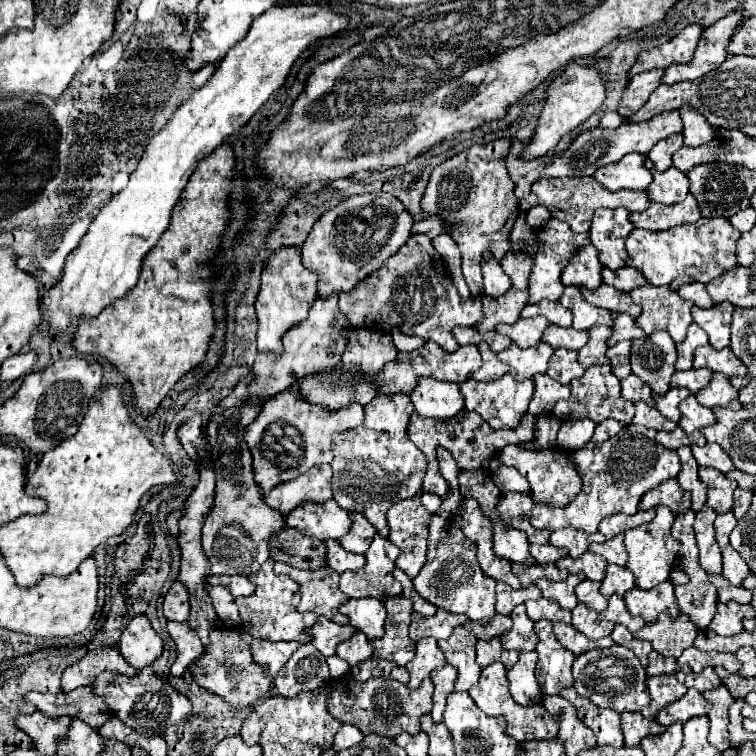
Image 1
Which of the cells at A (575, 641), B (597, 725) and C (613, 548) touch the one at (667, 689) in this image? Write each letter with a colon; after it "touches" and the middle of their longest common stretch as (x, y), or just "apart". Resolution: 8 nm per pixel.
A: apart
B: apart
C: apart

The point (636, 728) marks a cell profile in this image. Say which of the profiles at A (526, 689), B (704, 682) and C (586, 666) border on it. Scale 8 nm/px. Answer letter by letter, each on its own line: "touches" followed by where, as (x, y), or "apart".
A: apart
B: apart
C: touches (630, 711)

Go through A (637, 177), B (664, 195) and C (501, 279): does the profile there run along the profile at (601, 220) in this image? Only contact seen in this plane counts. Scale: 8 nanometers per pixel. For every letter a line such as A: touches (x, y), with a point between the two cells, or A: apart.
A: apart
B: apart
C: apart

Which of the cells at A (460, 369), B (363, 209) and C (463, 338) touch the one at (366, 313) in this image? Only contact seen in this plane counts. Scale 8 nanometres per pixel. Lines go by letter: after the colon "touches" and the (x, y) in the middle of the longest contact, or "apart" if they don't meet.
A: touches (441, 347)
B: touches (378, 268)
C: touches (453, 335)

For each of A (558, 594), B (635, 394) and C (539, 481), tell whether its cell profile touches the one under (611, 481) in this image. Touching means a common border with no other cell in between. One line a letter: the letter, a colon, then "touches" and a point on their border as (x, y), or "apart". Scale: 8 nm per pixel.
A: apart
B: apart
C: touches (575, 495)

